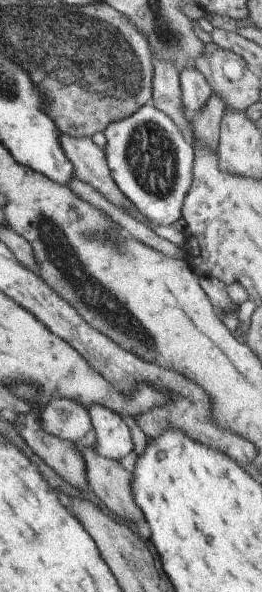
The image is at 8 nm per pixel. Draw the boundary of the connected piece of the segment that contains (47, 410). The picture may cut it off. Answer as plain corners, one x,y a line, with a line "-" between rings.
70,398
50,399
38,415
41,426
56,437
78,441
91,428
86,408

